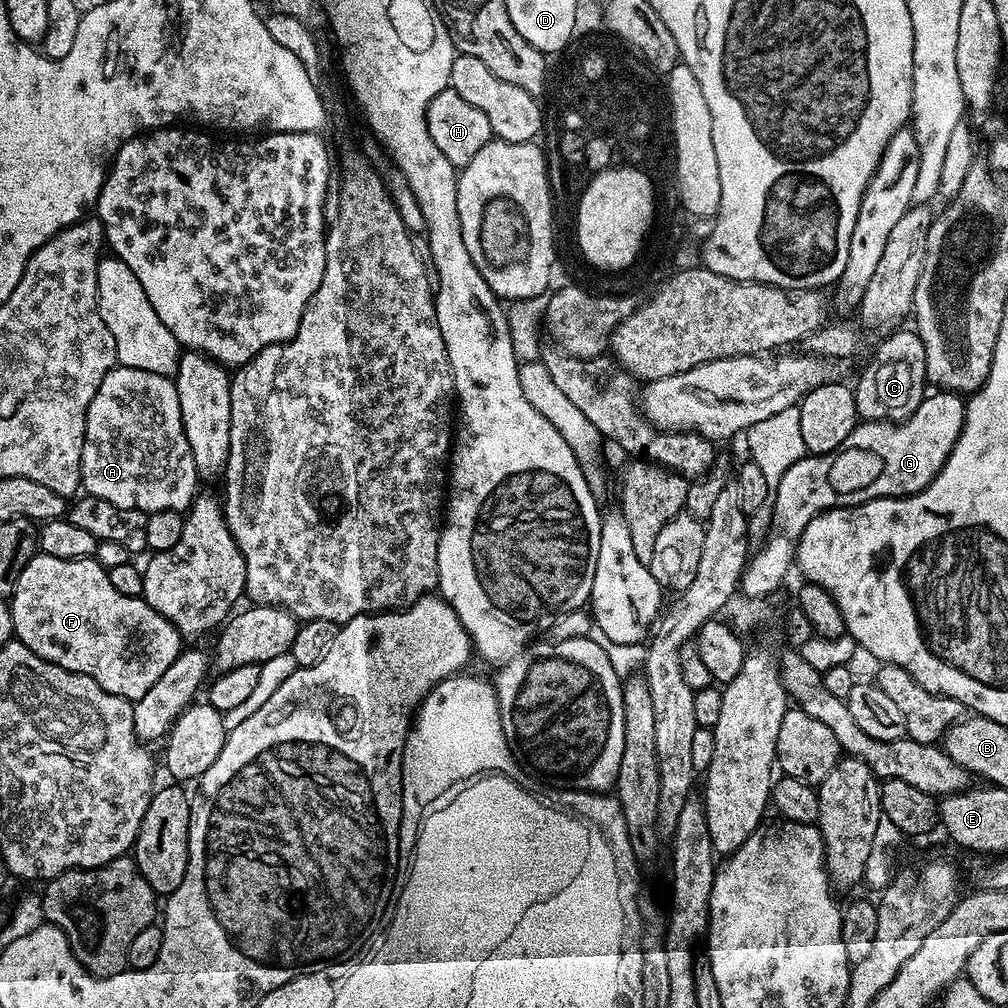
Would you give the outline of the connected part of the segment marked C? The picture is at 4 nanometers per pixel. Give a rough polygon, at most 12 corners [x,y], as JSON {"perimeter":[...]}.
{"perimeter":[[892,330],[854,384],[861,421],[909,420],[926,395],[919,332]]}

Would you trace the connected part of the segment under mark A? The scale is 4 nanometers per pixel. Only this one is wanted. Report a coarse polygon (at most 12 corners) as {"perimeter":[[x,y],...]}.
{"perimeter":[[111,368],[80,483],[187,513],[198,477],[175,379]]}

